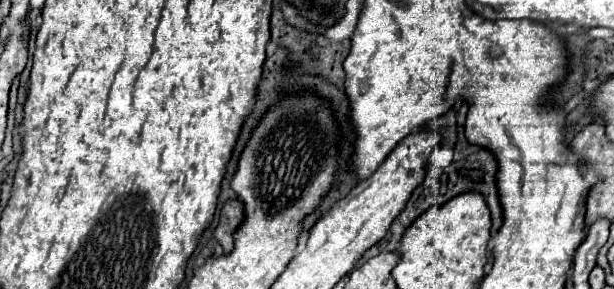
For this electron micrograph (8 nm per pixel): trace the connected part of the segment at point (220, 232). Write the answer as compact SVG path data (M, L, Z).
M227 201L221 209L221 221L215 229L215 239L221 243L225 253L233 251L233 233L245 219L245 205L241 201Z

